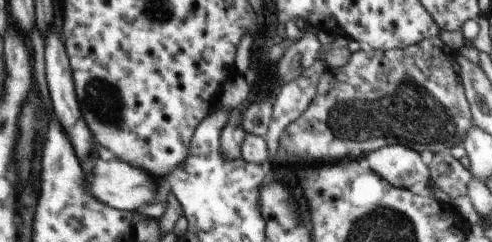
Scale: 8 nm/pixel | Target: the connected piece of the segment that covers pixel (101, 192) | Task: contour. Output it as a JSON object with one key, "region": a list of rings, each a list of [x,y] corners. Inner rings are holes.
{"region":[[[117,158],[113,160],[101,160],[95,162],[93,172],[87,177],[89,192],[104,204],[111,205],[113,209],[125,211],[137,211],[141,204],[151,202],[156,195],[159,184],[153,180],[141,169],[134,168],[128,163],[119,161]]]}

